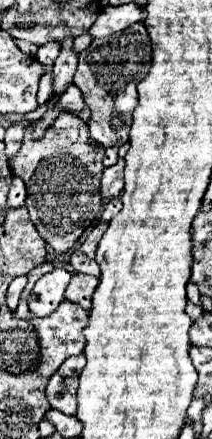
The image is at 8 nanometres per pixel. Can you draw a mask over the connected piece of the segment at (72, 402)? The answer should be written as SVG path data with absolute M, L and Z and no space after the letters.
M71 356L63 362L63 366L55 372L55 378L47 384L47 398L51 408L73 416L77 410L77 386L79 386L79 374L85 366L85 356Z

